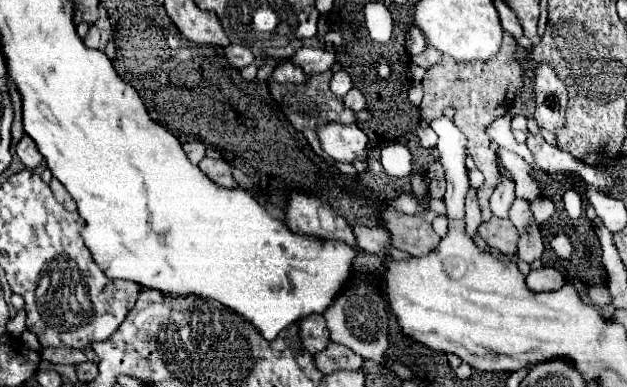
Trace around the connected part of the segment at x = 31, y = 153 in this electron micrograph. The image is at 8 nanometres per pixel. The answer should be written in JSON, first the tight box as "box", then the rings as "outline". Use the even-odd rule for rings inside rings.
{"box":[17,136,43,170],"outline":[[[23,136],[23,138],[19,140],[19,144],[17,144],[17,156],[19,156],[21,162],[23,162],[27,168],[31,168],[31,170],[37,168],[39,162],[43,160],[43,156],[39,154],[35,142],[33,142],[29,136]]]}

